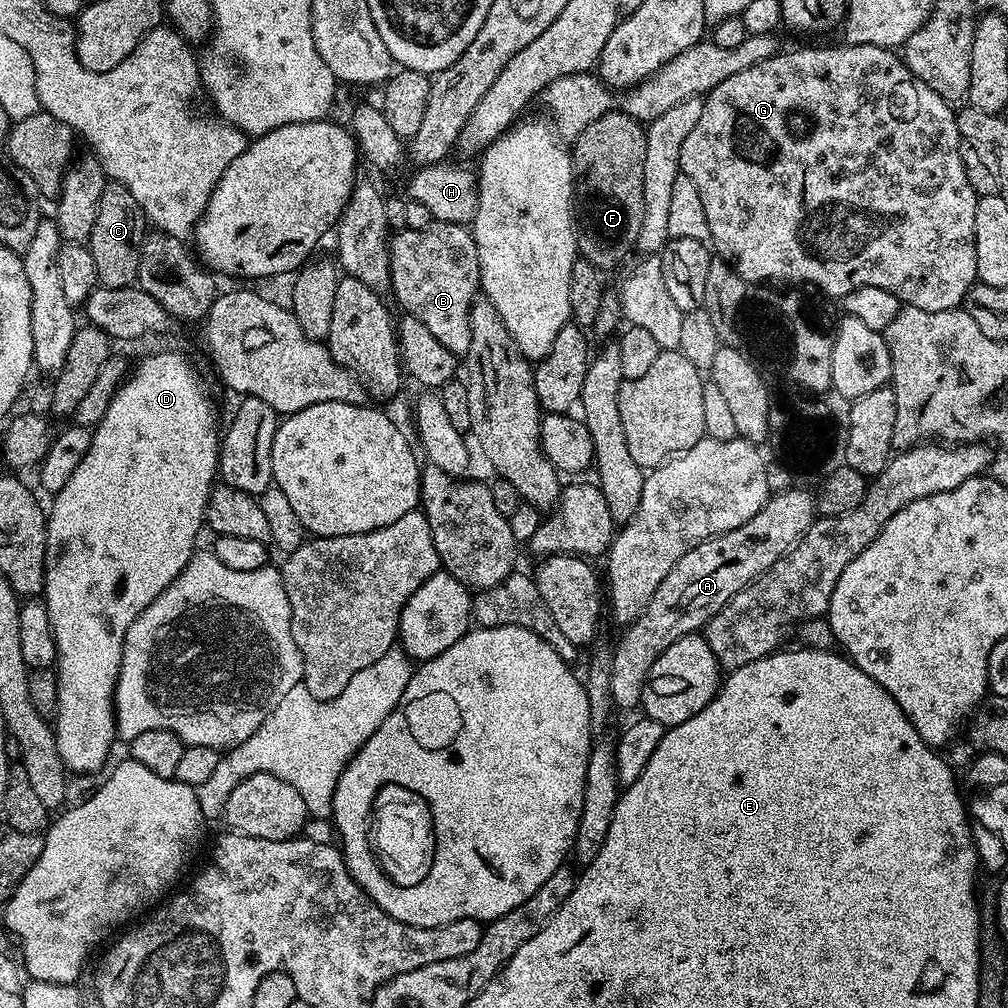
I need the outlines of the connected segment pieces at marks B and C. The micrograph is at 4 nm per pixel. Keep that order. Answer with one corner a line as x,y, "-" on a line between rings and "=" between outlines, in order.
433,220
426,230
410,230
403,227
391,237
388,245
390,254
390,290
396,294
396,300
404,307
409,316
423,322
430,334
446,346
456,357
467,357
470,350
470,310
481,291
480,267
478,266
478,246
474,242
471,231
463,224
451,224
441,220
=
105,183
104,193
98,202
98,218
86,247
94,254
98,270
98,284
102,288
127,288
137,283
140,274
140,249
144,246
146,221
144,211
134,202
134,194
122,184

